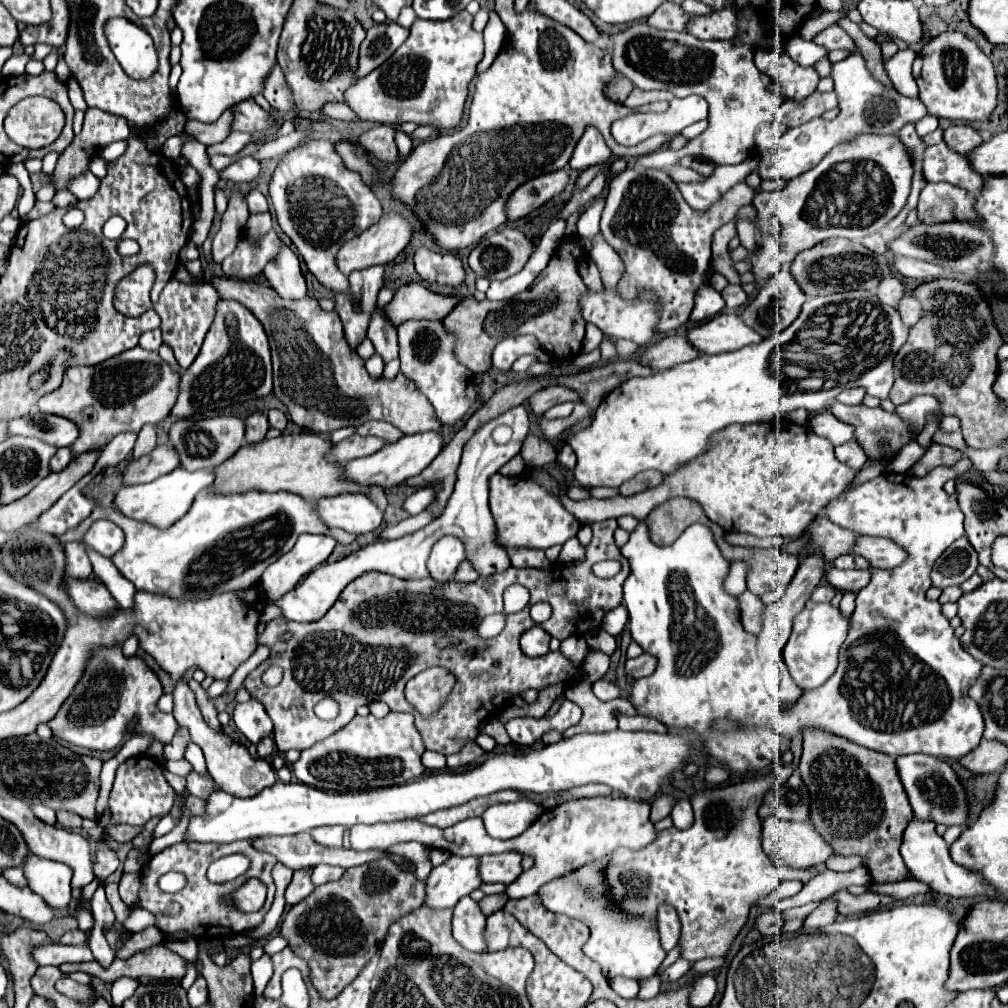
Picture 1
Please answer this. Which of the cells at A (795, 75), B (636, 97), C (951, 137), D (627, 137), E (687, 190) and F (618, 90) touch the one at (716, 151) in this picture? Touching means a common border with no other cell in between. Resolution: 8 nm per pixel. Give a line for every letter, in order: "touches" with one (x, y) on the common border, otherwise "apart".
A: touches (770, 89)
B: touches (656, 89)
C: apart
D: touches (697, 95)
E: touches (736, 163)
F: touches (627, 78)

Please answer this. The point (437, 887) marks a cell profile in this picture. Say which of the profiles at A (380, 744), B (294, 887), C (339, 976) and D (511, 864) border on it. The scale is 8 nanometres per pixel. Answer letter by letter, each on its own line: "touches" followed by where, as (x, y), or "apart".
A: apart
B: apart
C: touches (425, 892)
D: touches (477, 871)

